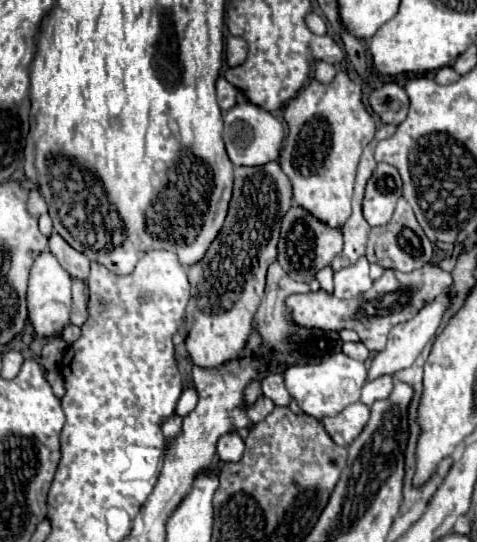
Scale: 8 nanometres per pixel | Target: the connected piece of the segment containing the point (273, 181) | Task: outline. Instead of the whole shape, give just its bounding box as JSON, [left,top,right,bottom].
[185,162,291,368]

